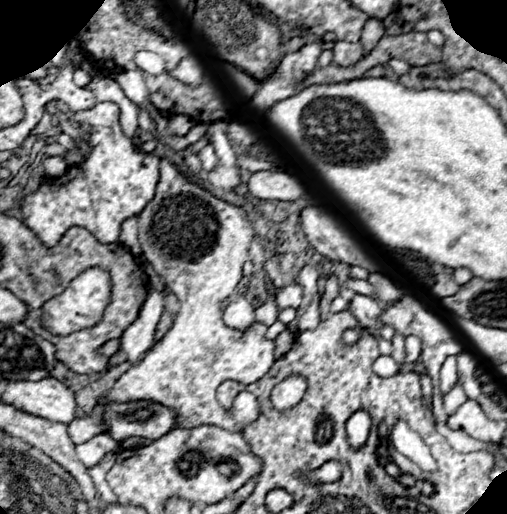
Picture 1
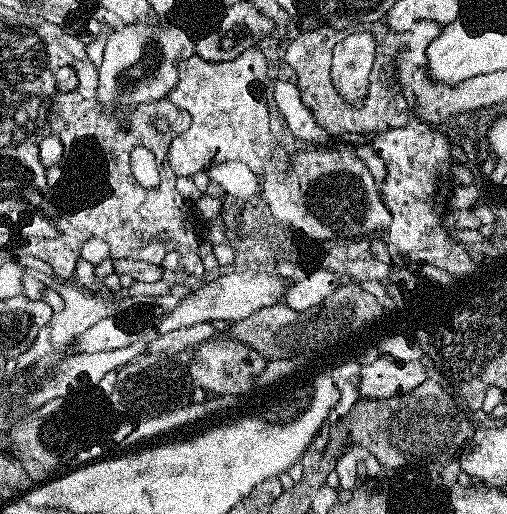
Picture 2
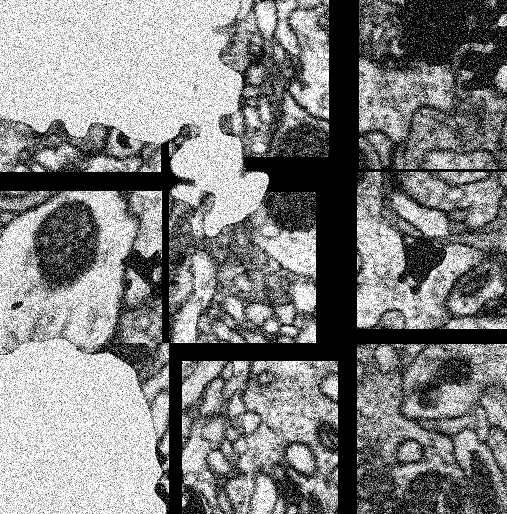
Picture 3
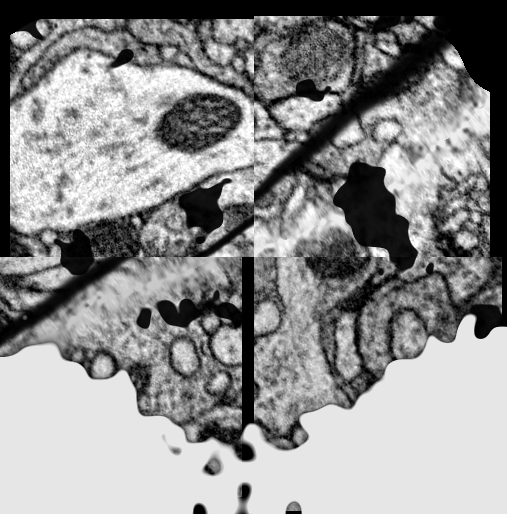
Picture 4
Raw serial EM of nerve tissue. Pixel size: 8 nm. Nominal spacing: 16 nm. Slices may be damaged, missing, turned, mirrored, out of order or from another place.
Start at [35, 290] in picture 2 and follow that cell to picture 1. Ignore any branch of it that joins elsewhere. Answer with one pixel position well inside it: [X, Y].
[452, 402]

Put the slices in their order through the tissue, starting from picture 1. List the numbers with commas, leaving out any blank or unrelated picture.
1, 3, 4, 2

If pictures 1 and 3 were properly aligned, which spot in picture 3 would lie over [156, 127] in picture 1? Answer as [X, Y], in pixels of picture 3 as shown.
[272, 62]

